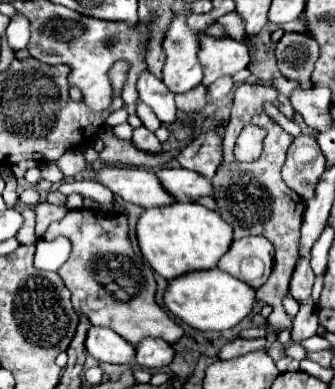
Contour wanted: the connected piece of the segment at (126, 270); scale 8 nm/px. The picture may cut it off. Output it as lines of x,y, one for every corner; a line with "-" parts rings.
69,210
65,218
53,222
45,234
45,238
53,240
55,236
65,236
71,244
71,256
69,260
59,268
59,276
71,290
71,302
77,312
83,312
93,326
105,326
115,330
119,336
123,336
127,342
137,346
143,338
163,338
169,344
175,344
183,336
183,328
167,316
167,312
155,302
155,292
157,292
157,282
155,282
155,272
149,266
149,262
143,262
131,246
129,240
129,224
127,216
119,212
97,212
97,210

